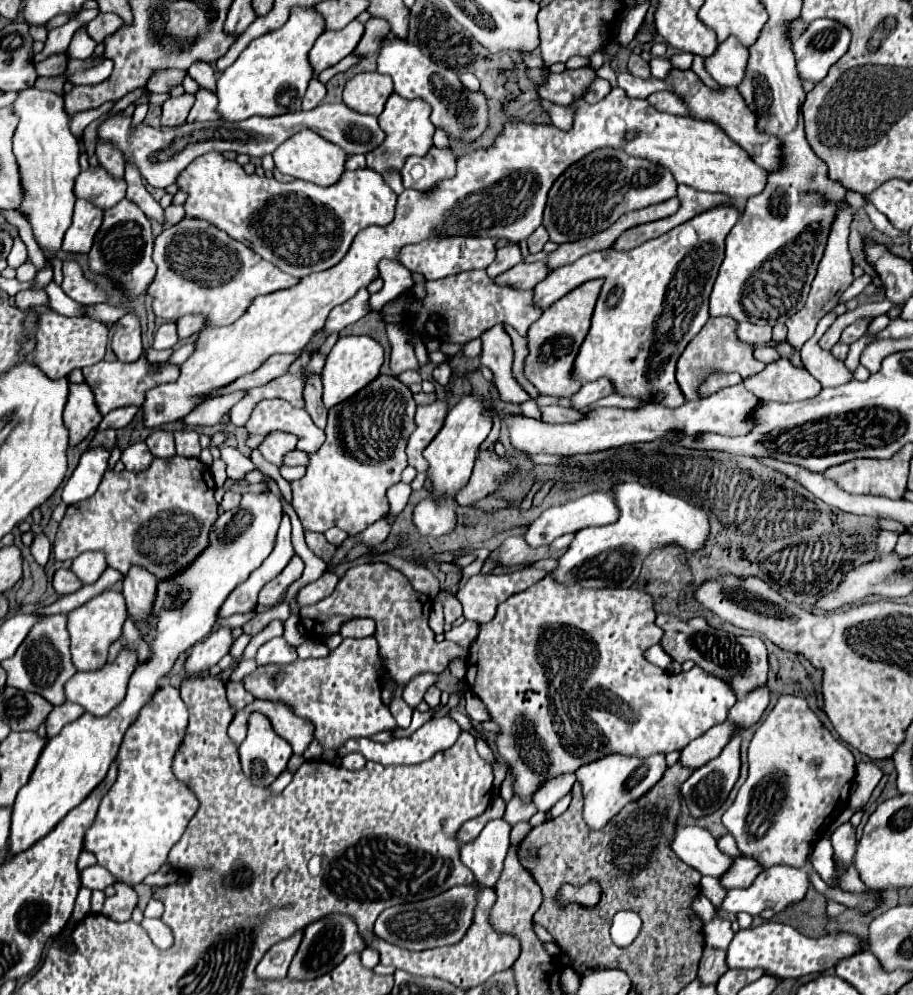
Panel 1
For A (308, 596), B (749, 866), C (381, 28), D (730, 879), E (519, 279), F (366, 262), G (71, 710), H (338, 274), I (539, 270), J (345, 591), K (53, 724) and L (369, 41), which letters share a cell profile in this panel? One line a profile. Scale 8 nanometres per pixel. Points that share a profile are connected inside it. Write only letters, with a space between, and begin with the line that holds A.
A
B D
C L
E I
F H
G K
J

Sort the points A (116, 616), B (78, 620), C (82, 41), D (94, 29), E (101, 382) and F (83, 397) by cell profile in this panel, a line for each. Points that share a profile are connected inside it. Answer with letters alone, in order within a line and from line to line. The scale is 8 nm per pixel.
A B
C
D
E
F

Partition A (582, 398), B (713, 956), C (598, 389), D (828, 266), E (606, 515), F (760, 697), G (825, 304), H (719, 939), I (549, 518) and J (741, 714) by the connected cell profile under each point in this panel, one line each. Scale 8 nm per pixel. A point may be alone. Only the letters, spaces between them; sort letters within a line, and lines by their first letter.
A C
B
D G
E I
F J
H

